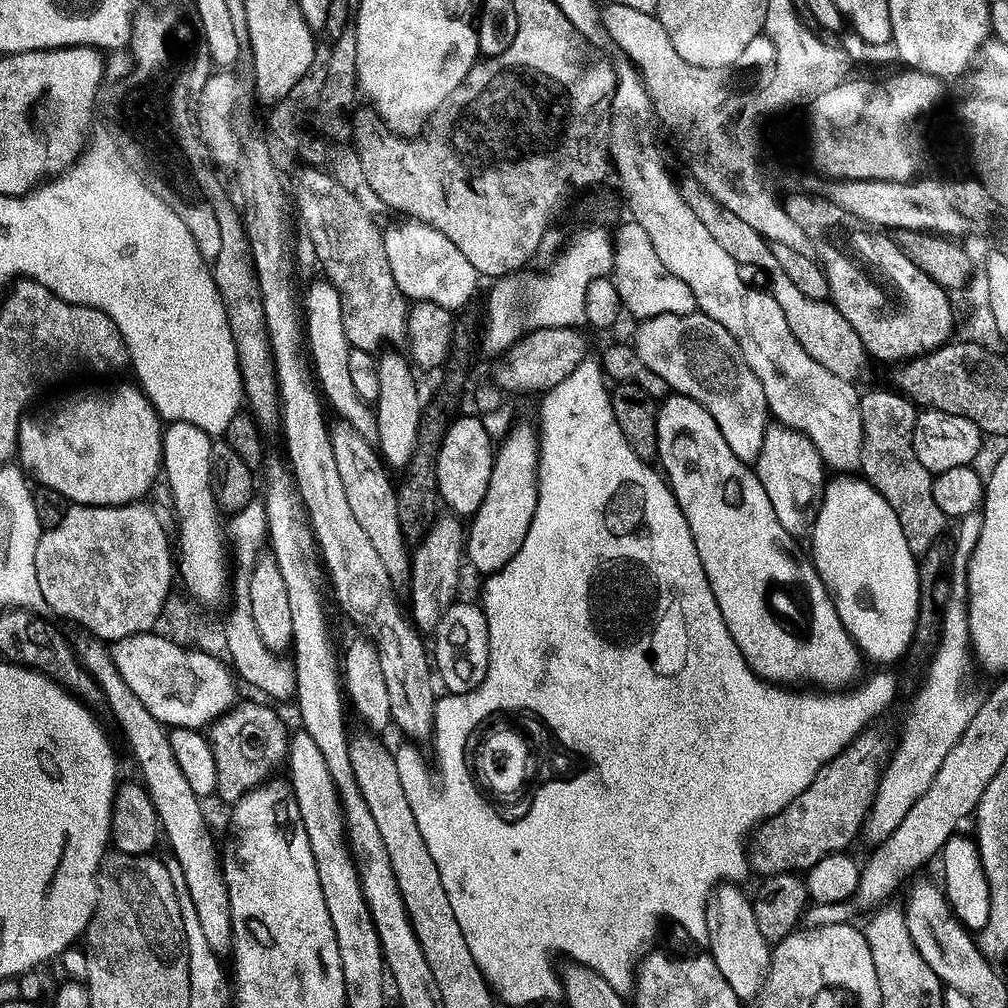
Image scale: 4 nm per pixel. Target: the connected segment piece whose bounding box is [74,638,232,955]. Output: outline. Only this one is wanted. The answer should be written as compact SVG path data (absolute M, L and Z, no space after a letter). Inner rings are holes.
M88 638L85 644L75 645L74 651L80 657L80 665L96 679L103 701L106 704L108 702L108 708L134 754L141 774L139 777L155 806L159 827L180 864L205 944L214 953L227 955L231 951L232 915L229 912L229 894L224 882L218 846L216 848L206 826L200 806L201 799L187 785L186 778L174 759L165 727L157 722L139 701L138 696L130 690L130 686L122 681L122 676L118 674L112 662L109 649L103 643Z

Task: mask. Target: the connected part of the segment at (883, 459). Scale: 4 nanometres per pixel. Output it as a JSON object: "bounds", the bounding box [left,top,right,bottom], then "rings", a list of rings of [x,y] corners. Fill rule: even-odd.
{"bounds":[859,388,946,554],"rings":[[[880,388],[877,392],[864,392],[860,398],[860,409],[862,410],[862,450],[860,451],[860,467],[859,471],[862,473],[863,479],[867,480],[869,484],[872,485],[874,490],[878,490],[878,494],[882,494],[882,498],[886,498],[886,502],[890,502],[890,506],[894,510],[894,514],[898,514],[898,523],[902,526],[902,534],[906,534],[906,546],[910,546],[910,550],[917,554],[923,554],[924,551],[927,550],[928,547],[931,546],[932,543],[935,542],[936,539],[939,538],[940,535],[944,532],[944,524],[946,524],[946,517],[942,514],[942,510],[938,510],[938,506],[934,503],[934,490],[932,489],[932,478],[933,473],[930,473],[926,470],[926,466],[922,466],[922,462],[918,462],[918,454],[914,454],[914,442],[912,441],[912,431],[914,430],[914,426],[916,425],[916,414],[918,411],[917,405],[913,404],[911,400],[908,399],[907,396],[901,394],[899,391],[891,390],[892,392],[887,392],[886,389]]]}

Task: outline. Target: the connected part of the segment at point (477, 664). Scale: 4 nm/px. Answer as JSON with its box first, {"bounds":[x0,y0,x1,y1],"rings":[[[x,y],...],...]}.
{"bounds":[434,602,488,693],"rings":[[[454,602],[442,614],[438,626],[434,629],[436,652],[434,648],[434,668],[444,679],[449,693],[469,692],[482,679],[482,669],[488,663],[488,623],[483,607],[476,604]]]}

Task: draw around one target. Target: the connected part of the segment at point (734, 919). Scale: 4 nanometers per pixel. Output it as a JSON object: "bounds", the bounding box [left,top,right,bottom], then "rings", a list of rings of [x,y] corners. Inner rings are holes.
{"bounds":[706,882,772,1002],"rings":[[[724,882],[713,888],[706,906],[706,948],[718,970],[722,970],[722,978],[726,978],[730,990],[734,990],[734,994],[742,1002],[751,1002],[764,985],[764,976],[768,972],[772,954],[770,942],[762,938],[760,927],[754,918],[752,900],[744,897],[738,888],[740,887],[732,882]]]}

